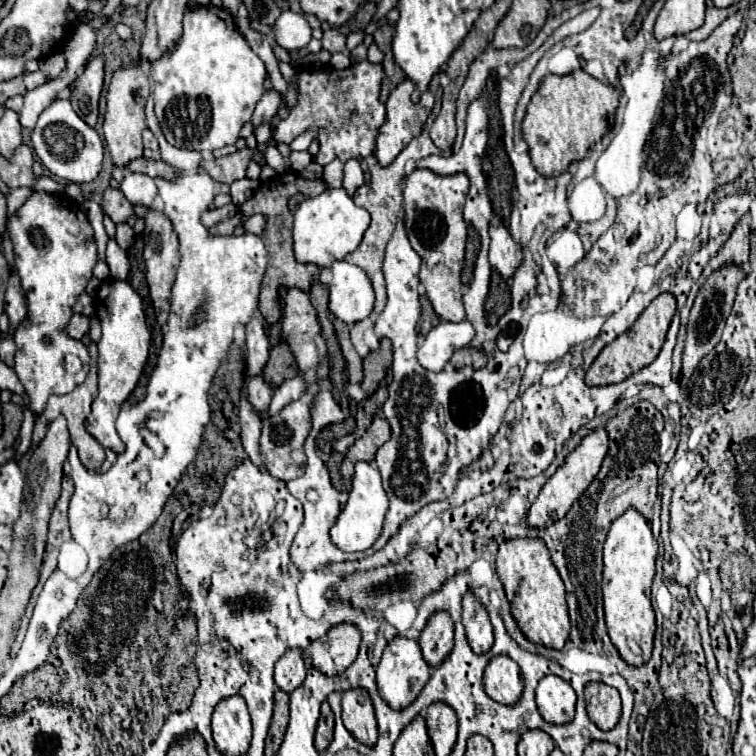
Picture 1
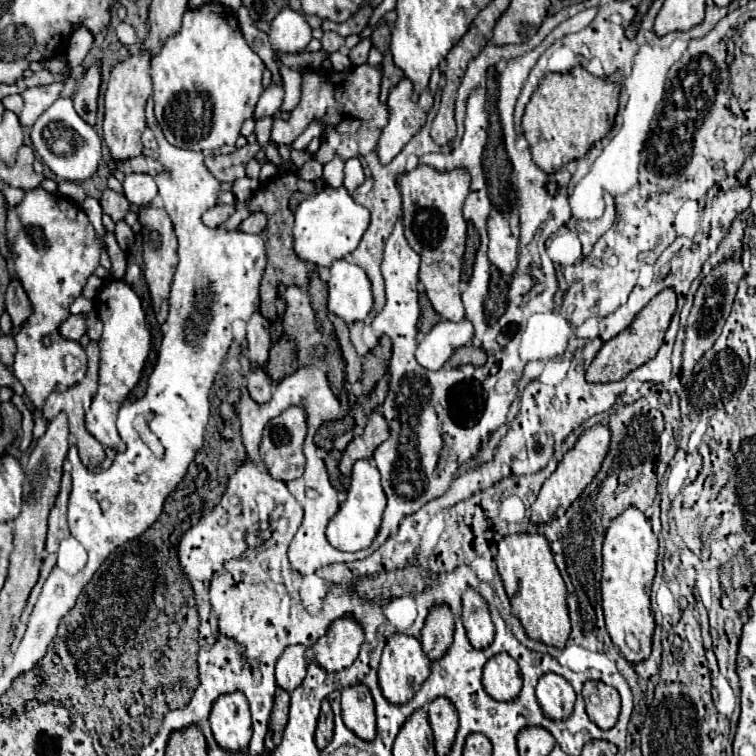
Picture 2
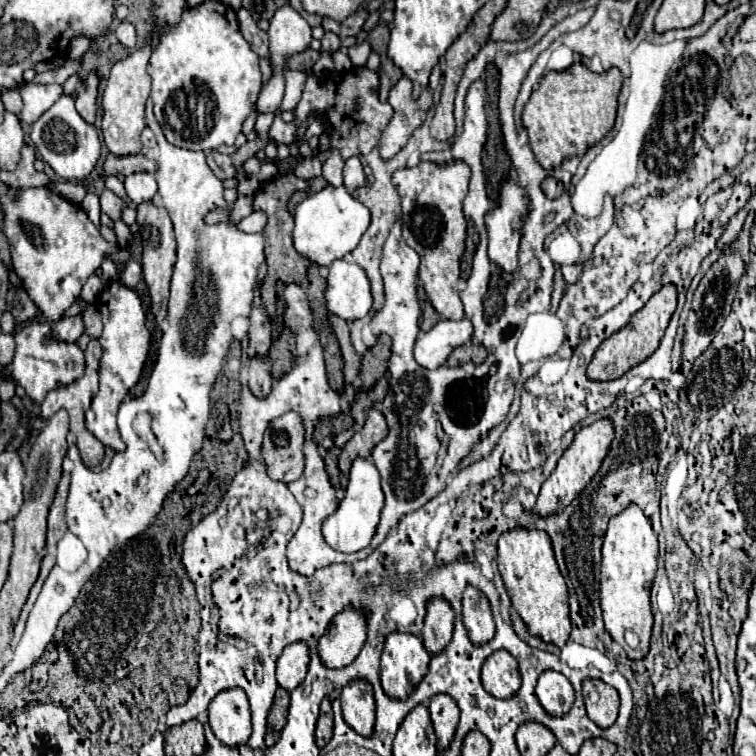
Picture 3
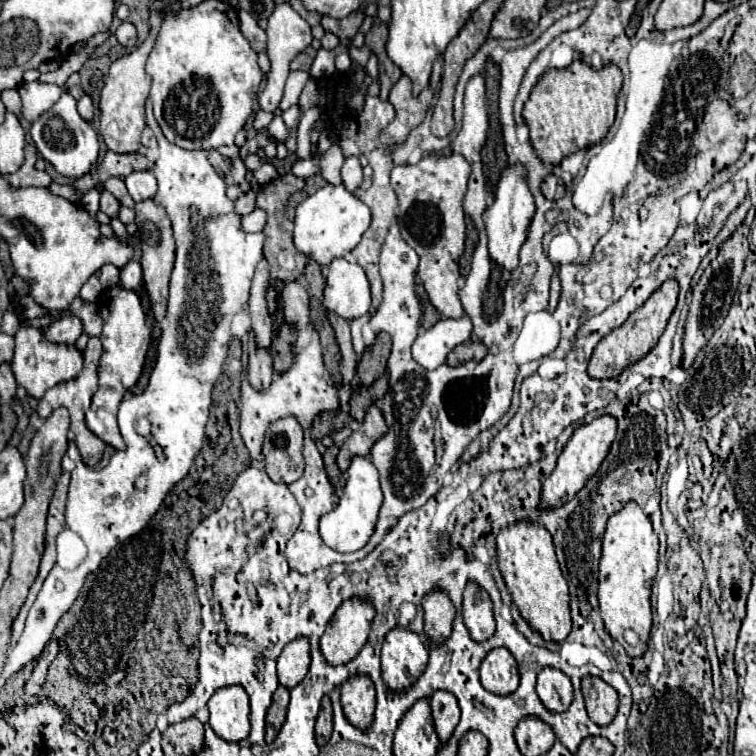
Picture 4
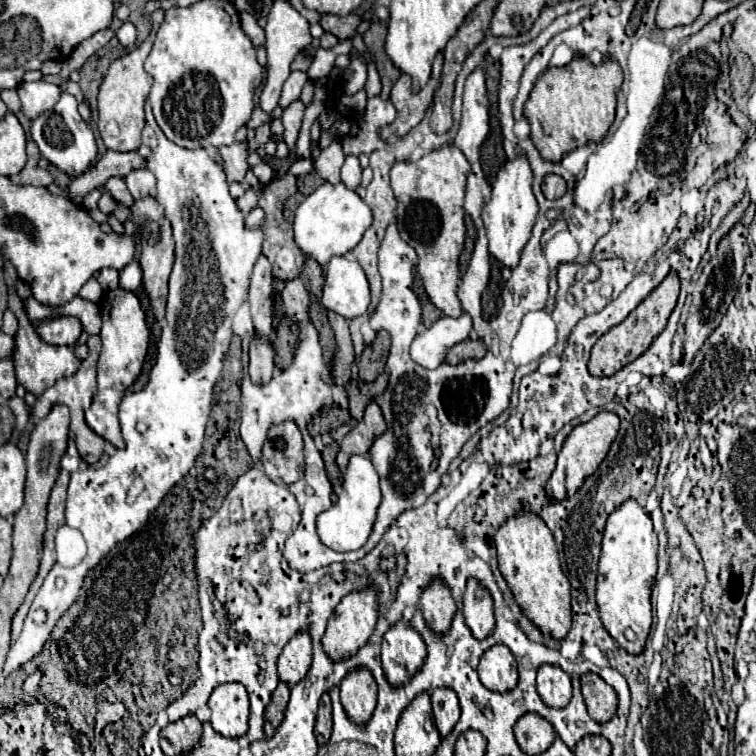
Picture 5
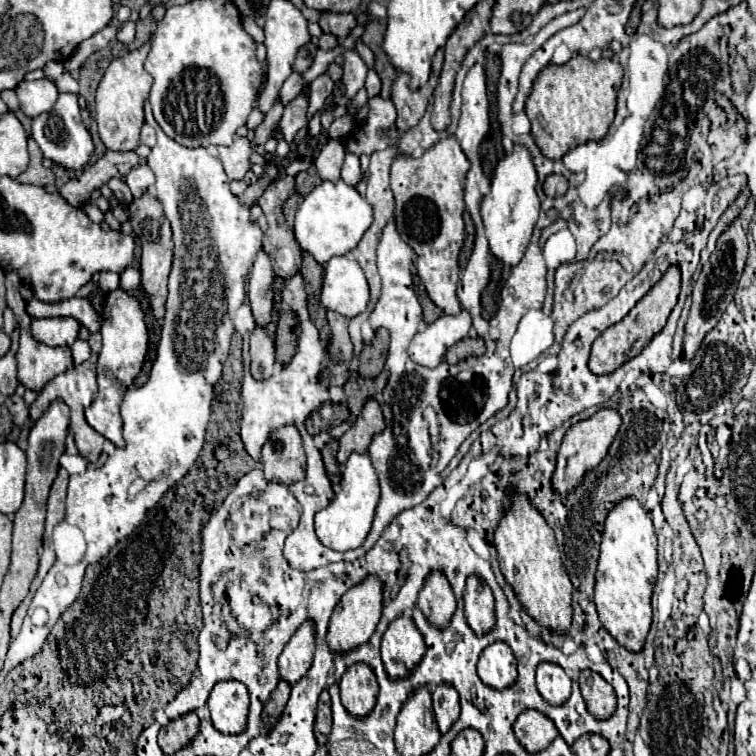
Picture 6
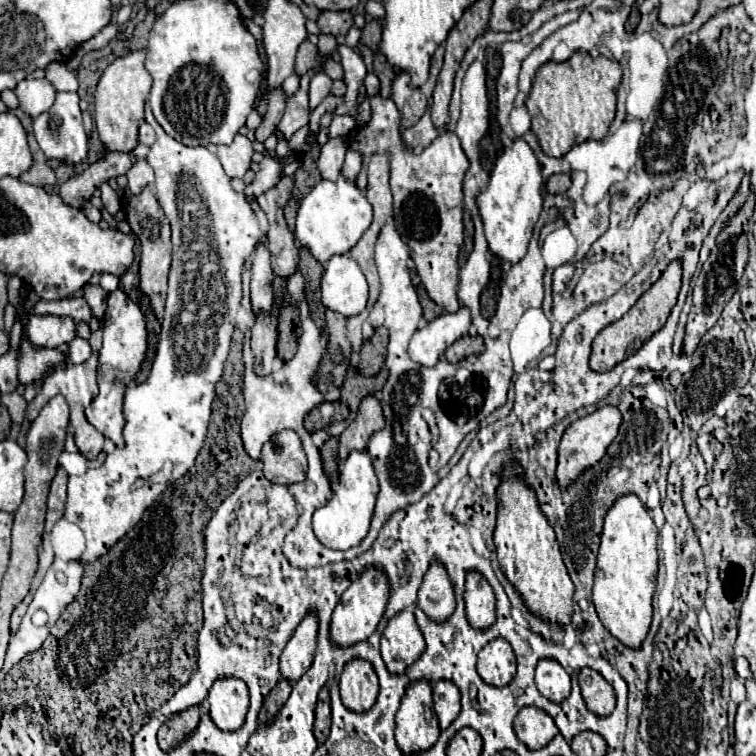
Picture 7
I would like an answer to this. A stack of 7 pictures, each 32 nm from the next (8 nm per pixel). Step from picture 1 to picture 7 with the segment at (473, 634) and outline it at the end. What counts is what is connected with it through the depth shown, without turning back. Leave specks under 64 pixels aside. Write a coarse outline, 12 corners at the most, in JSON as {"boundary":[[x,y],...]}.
{"boundary":[[478,572],[466,576],[464,602],[472,628],[496,622],[492,586]]}

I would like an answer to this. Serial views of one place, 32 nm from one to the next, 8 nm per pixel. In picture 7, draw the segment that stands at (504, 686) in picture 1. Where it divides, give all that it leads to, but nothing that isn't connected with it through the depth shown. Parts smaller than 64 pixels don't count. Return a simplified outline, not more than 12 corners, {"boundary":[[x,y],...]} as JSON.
{"boundary":[[506,640],[480,650],[478,674],[502,688],[516,676],[516,658]]}

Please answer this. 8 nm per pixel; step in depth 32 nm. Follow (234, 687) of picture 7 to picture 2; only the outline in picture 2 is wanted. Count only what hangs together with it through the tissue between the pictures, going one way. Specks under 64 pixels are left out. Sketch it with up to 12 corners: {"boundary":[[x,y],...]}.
{"boundary":[[224,694],[210,714],[222,750],[244,752],[252,738],[244,694]]}

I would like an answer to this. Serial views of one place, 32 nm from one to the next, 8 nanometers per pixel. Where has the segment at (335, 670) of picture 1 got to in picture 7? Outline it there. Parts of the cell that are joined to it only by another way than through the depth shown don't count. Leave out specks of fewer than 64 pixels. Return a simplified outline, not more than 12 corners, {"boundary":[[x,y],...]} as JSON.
{"boundary":[[362,572],[330,622],[332,644],[368,640],[384,614],[388,578]]}

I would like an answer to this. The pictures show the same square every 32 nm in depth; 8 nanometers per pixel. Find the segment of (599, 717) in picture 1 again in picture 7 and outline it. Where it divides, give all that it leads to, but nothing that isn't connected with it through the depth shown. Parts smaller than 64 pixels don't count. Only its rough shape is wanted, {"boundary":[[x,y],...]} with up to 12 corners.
{"boundary":[[592,668],[578,674],[584,702],[596,716],[616,708],[612,686]]}

